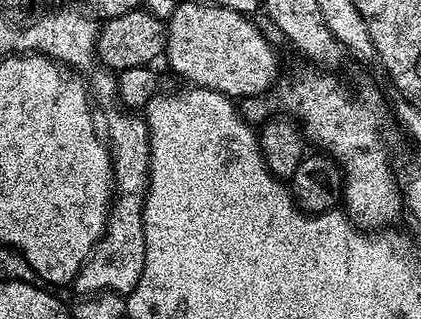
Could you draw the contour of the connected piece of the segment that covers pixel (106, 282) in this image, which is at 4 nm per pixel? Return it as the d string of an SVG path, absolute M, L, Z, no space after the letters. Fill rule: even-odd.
M113 104L111 106L111 112L108 115L106 120L106 132L109 132L109 137L111 138L111 143L142 143L142 147L126 147L126 151L118 151L118 163L126 163L126 167L130 167L130 171L122 171L122 180L118 182L118 203L113 207L111 213L114 217L114 235L110 235L110 243L106 243L106 247L102 247L102 259L95 259L95 257L90 256L87 259L87 263L90 264L90 267L87 267L85 264L82 268L85 269L86 275L78 275L73 281L73 286L75 288L78 287L78 295L85 297L88 295L97 295L100 291L114 291L117 295L127 296L130 294L132 289L136 289L136 281L140 281L140 273L144 273L144 257L146 256L146 243L138 243L138 239L144 239L144 229L138 231L138 220L134 219L134 215L142 215L142 205L146 197L146 189L150 185L150 130L148 129L148 125L146 124L145 118L141 114L138 113L127 113L121 104ZM122 211L130 211L130 219L134 219L134 223L130 223L130 235L126 235L126 223L122 223Z

